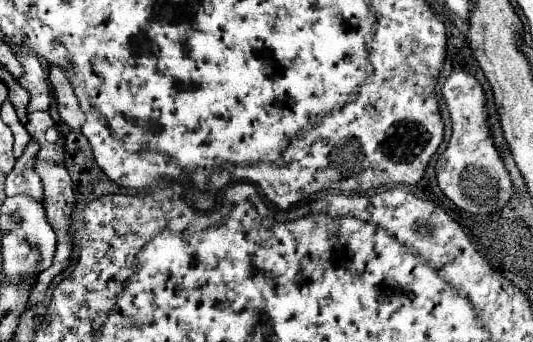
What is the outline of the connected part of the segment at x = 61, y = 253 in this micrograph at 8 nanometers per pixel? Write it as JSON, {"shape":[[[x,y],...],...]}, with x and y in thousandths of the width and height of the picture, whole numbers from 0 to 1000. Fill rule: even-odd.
{"shape":[[[66,468],[66,503],[77,515],[77,532],[81,532],[81,550],[84,550],[84,573],[81,573],[81,608],[84,608],[84,626],[88,626],[88,649],[96,655],[96,667],[103,673],[107,684],[107,731],[103,731],[103,749],[99,749],[99,772],[81,789],[62,842],[58,842],[58,860],[54,860],[54,895],[66,895],[73,889],[81,871],[84,871],[84,854],[96,830],[96,819],[114,801],[126,772],[129,772],[129,754],[133,754],[133,725],[137,725],[137,702],[129,690],[129,661],[133,661],[133,620],[137,620],[137,596],[141,596],[141,567],[137,567],[137,526],[126,503],[126,491],[118,480],[103,480],[103,474],[84,474],[84,468]]]}

